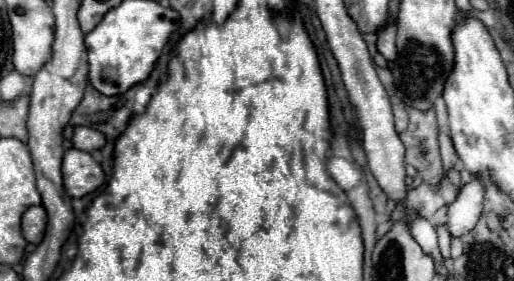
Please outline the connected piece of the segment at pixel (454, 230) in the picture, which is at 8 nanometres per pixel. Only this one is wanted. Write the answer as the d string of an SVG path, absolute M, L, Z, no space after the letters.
M471 175L471 181L467 181L461 189L455 201L449 205L447 211L447 229L451 237L463 237L465 233L471 233L477 225L483 209L487 185L477 177Z

